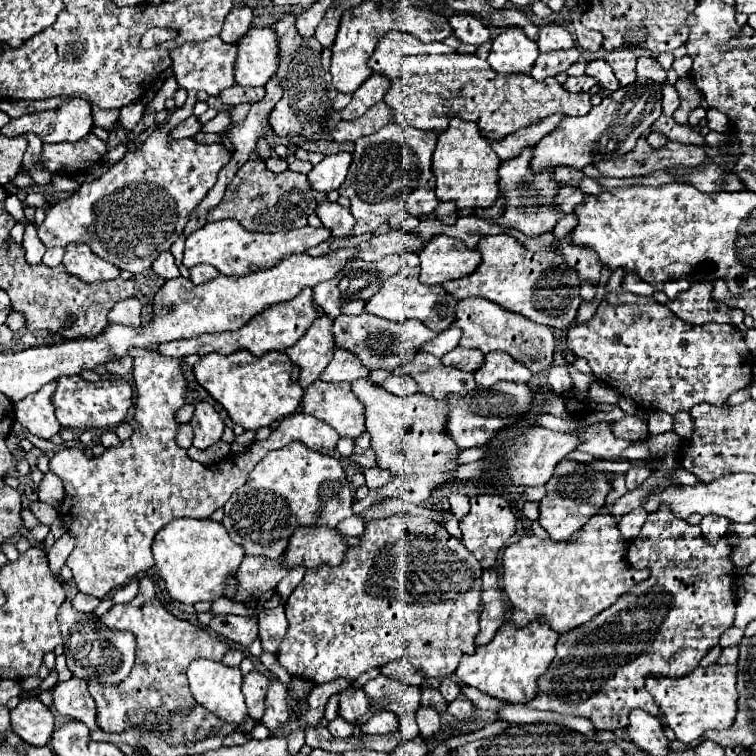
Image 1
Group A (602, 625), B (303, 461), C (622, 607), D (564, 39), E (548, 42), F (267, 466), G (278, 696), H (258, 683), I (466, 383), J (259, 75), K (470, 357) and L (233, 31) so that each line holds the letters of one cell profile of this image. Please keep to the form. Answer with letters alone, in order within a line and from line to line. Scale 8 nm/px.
A C
B F
D E
G
H
I
J
K
L

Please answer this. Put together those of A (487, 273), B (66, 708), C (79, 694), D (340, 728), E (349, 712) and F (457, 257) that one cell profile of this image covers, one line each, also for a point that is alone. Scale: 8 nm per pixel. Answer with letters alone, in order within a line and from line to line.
A
B C
D
E
F

